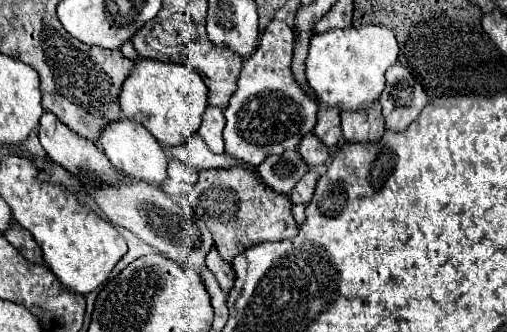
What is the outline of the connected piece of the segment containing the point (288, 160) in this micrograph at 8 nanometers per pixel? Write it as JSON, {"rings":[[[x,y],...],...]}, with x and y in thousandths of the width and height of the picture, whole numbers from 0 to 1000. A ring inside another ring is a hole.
{"rings":[[[562,455],[558,467],[550,467],[550,479],[546,467],[531,467],[507,509],[519,545],[535,569],[570,587],[582,551],[609,515],[609,497],[598,485],[590,455]],[[546,485],[550,485],[550,509],[546,509]]]}

